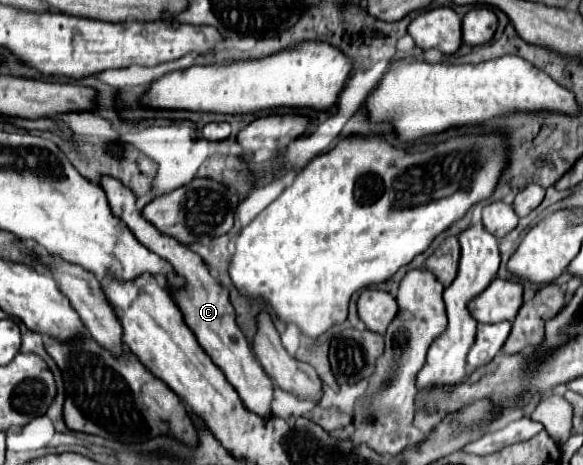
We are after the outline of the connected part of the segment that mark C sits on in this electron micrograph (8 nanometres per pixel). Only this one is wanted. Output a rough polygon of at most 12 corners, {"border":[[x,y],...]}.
{"border":[[102,180],[114,216],[186,286],[188,328],[244,404],[270,416],[274,384],[198,254],[142,218],[136,196]]}

